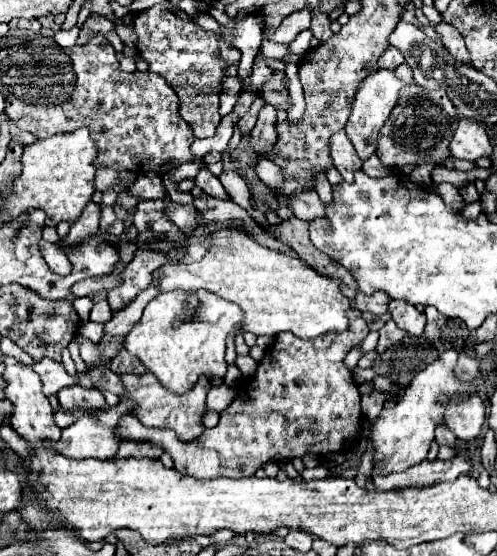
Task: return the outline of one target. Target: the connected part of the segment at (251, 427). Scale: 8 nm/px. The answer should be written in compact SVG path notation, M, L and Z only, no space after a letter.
M349 308L349 328L343 332L327 332L323 336L311 338L311 340L299 340L297 336L279 332L275 336L275 342L265 350L265 356L259 362L259 368L255 376L249 382L251 394L239 394L233 404L221 412L221 420L215 428L205 430L199 440L193 442L181 442L175 434L161 434L159 428L147 428L143 426L135 416L127 414L119 420L119 434L125 440L137 440L137 442L153 442L161 446L165 452L171 454L175 462L175 470L179 474L195 476L195 478L243 478L253 476L257 468L261 468L267 462L279 462L279 460L293 460L301 458L305 454L317 454L317 456L329 456L333 452L343 450L347 444L351 444L357 436L357 428L361 424L361 394L355 386L351 370L343 364L345 354L361 344L361 340L369 334L367 322L363 320L361 312L355 308Z

